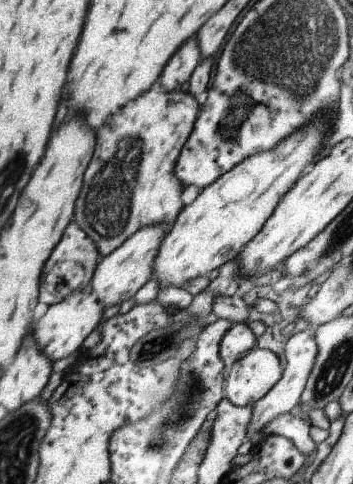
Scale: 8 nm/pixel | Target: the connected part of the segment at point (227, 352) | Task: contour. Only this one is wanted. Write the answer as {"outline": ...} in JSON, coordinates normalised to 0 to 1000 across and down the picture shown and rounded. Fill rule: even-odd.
{"outline":[[[697,667],[657,669],[620,709],[620,736],[635,769],[649,764],[652,750],[663,750],[669,742],[720,719],[722,705],[725,696]]]}

